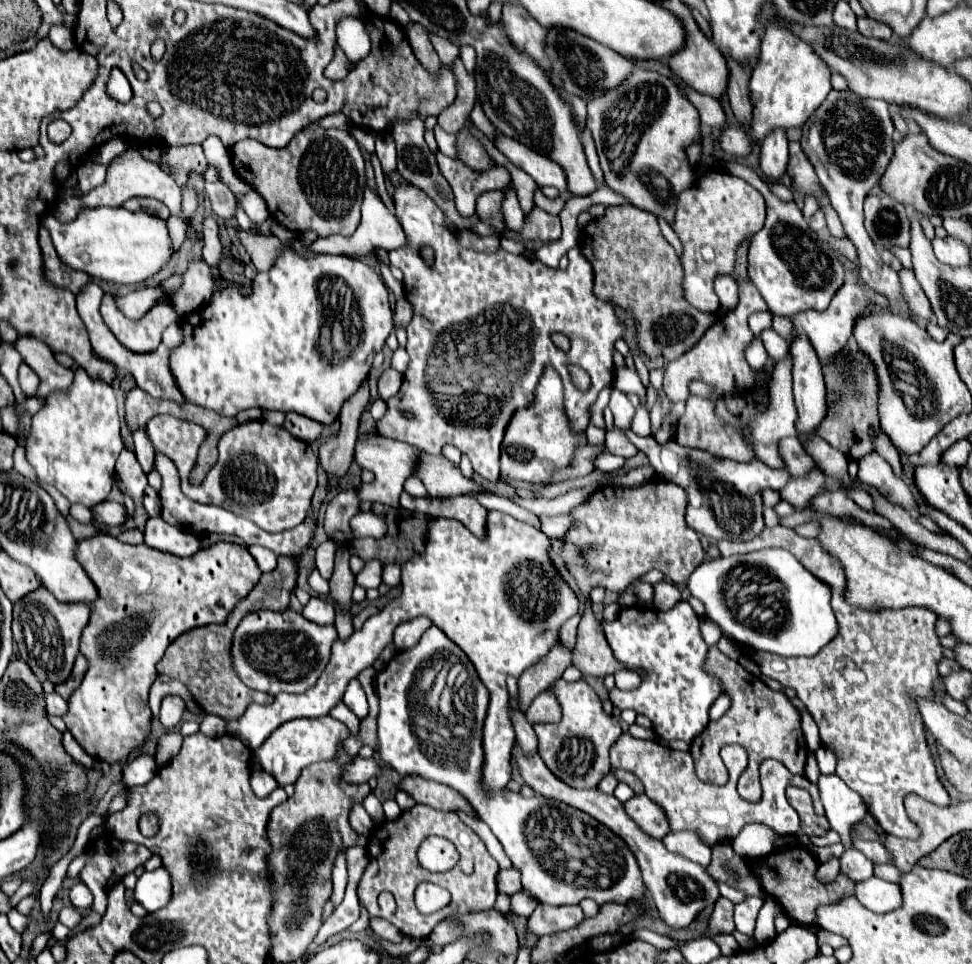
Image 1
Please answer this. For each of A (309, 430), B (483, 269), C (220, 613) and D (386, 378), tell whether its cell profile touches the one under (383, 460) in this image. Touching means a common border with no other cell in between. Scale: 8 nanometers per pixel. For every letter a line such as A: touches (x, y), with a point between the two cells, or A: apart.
A: apart
B: touches (403, 441)
C: apart
D: apart

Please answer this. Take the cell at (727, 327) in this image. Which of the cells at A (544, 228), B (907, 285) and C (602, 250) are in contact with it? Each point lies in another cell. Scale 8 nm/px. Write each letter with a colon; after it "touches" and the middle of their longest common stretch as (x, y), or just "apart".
A: apart
B: apart
C: touches (694, 344)

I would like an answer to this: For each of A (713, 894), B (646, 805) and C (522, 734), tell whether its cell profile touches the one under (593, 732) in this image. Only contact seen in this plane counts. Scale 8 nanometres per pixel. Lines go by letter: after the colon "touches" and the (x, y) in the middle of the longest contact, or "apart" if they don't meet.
A: touches (559, 777)
B: apart
C: touches (536, 737)

